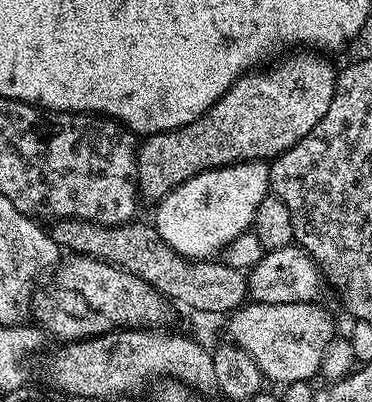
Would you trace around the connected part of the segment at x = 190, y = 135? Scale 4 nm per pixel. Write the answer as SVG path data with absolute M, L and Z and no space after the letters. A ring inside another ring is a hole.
M312 49L293 50L276 61L281 63L273 62L267 69L253 69L241 75L217 103L190 125L147 136L136 148L139 194L159 201L178 185L191 184L196 174L197 178L205 171L218 171L231 163L271 161L298 145L326 117L330 101L334 101L338 71L328 59L331 58Z

